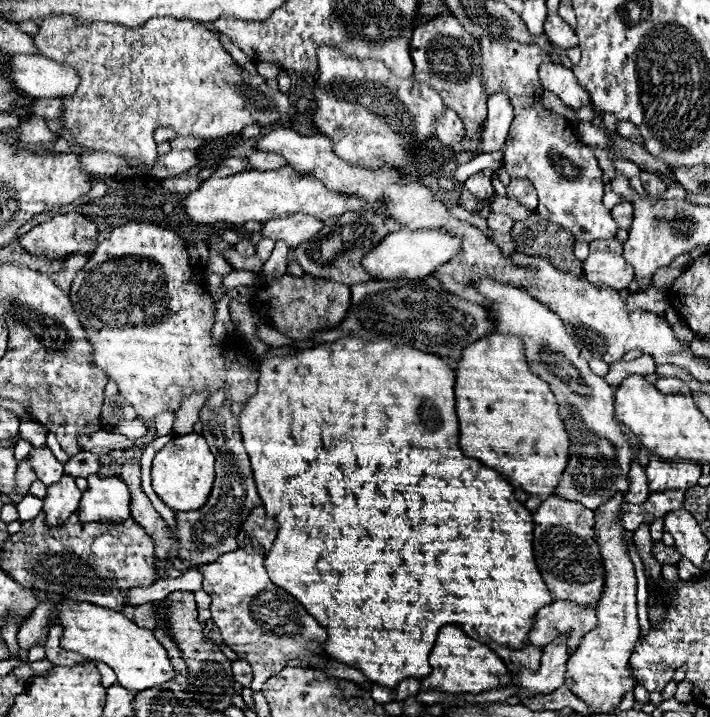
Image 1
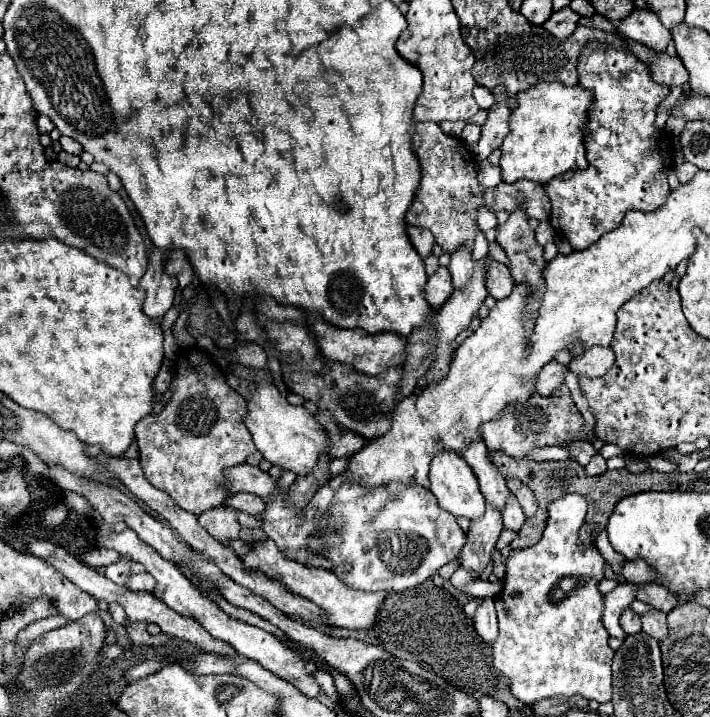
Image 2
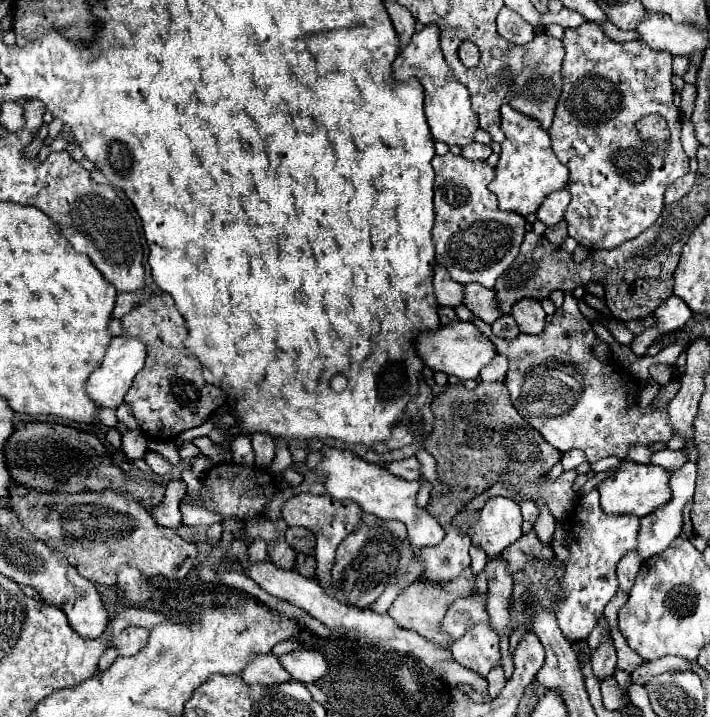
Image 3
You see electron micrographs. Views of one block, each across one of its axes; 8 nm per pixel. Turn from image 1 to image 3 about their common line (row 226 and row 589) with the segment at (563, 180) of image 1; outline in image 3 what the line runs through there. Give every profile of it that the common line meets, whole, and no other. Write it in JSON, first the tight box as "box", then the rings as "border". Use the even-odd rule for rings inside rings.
{"box":[556,490,640,642],"border":[[[592,490],[578,500],[576,508],[564,518],[568,530],[568,550],[570,558],[564,562],[562,596],[556,602],[556,618],[562,634],[570,642],[586,640],[596,626],[596,616],[604,610],[608,600],[618,590],[616,564],[628,552],[636,550],[640,518],[638,516],[608,516],[598,502],[598,492]]]}

